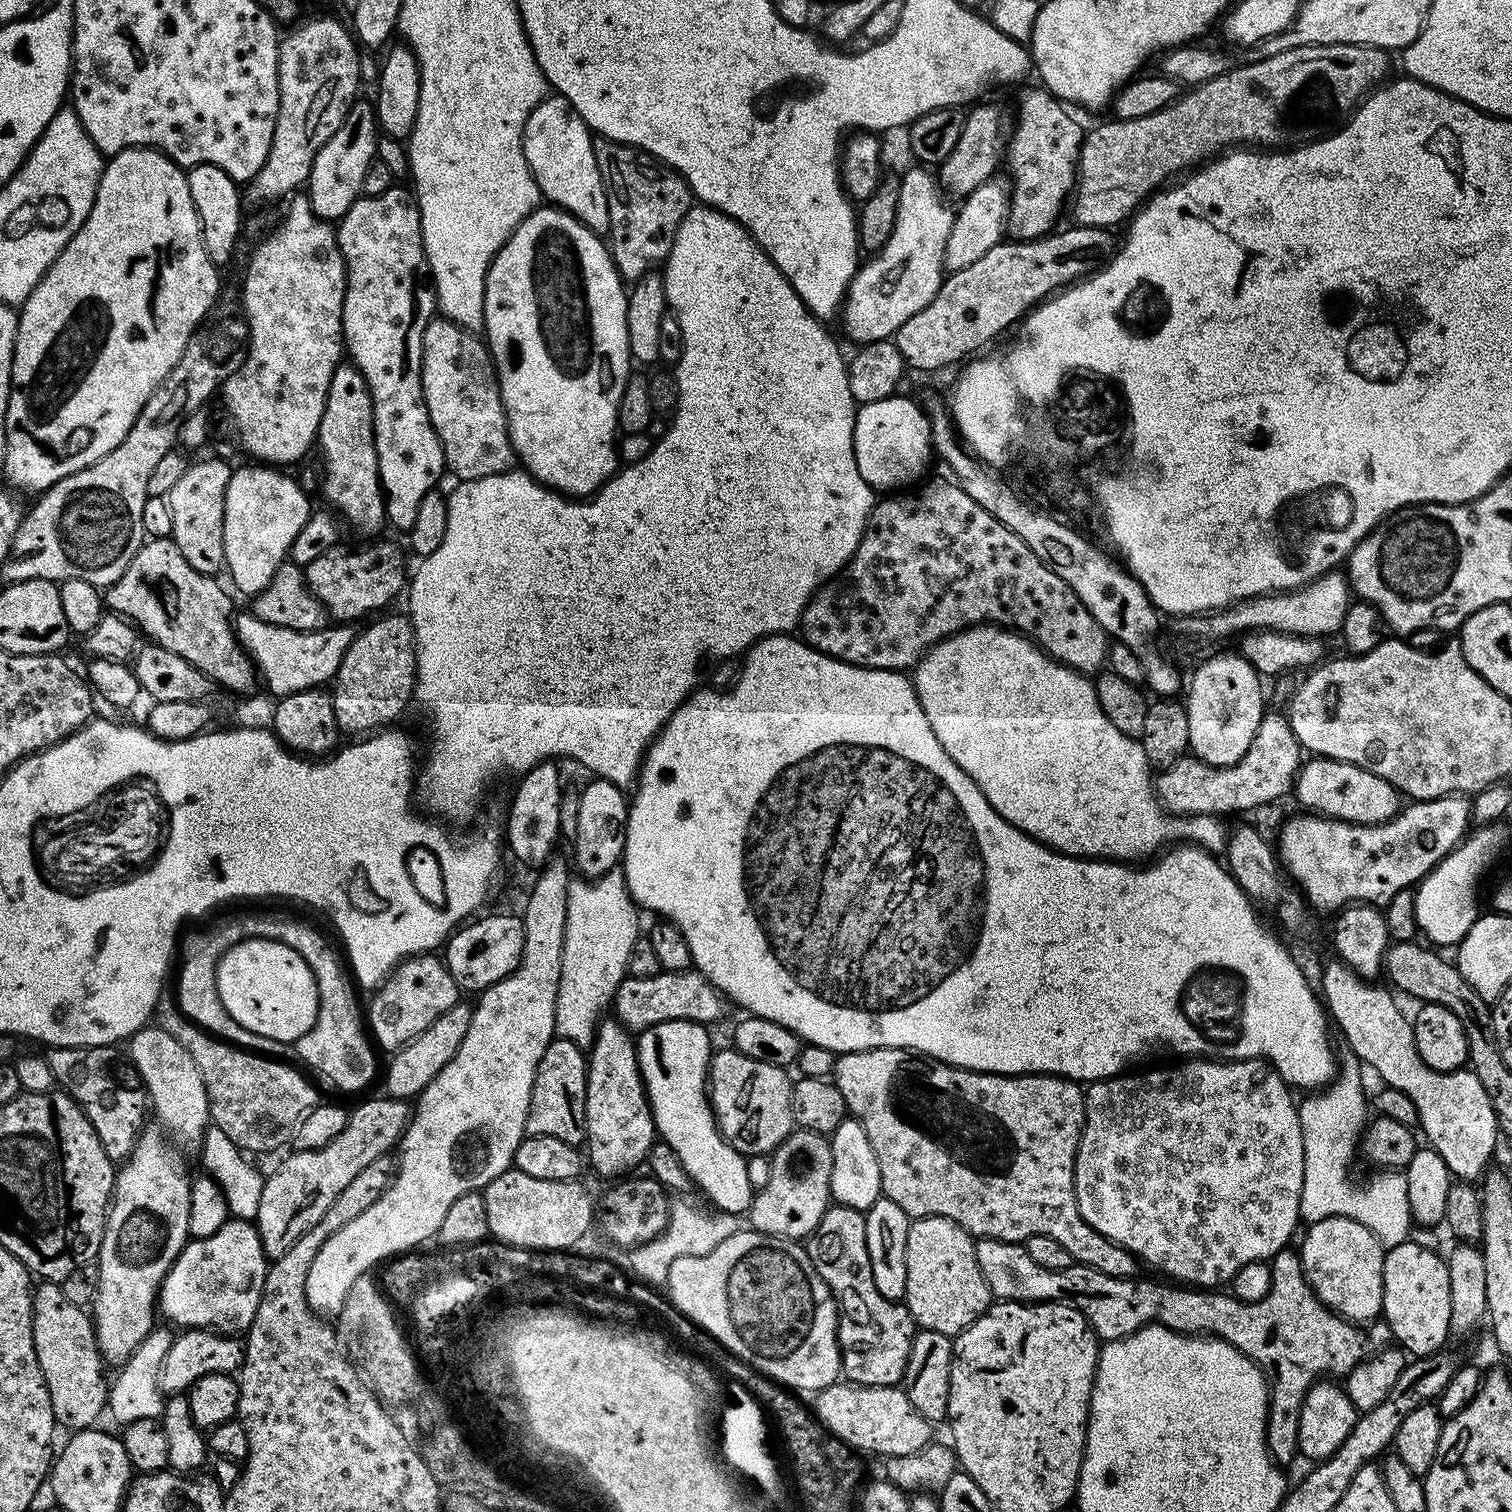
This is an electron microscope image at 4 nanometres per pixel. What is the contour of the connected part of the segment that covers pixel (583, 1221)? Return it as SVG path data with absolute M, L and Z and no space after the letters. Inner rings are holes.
M509 1170L498 1174L482 1190L486 1202L486 1222L488 1231L497 1236L499 1243L513 1248L529 1250L568 1250L571 1244L576 1244L588 1232L588 1227L594 1224L594 1200L588 1197L586 1189L575 1179L543 1180L530 1177L529 1174L517 1170Z

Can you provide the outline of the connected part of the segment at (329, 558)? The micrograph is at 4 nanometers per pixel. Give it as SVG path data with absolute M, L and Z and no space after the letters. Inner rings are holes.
M379 540L361 543L364 544L361 548L337 546L314 558L314 562L303 565L304 581L308 583L308 589L322 602L325 613L331 619L332 616L336 619L333 621L363 621L379 613L383 604L390 603L399 592L401 595L405 591L404 556L399 546L388 540Z

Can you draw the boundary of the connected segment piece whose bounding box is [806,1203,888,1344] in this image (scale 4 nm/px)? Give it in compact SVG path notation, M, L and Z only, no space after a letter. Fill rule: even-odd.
M833 1203L815 1221L816 1233L806 1240L808 1261L812 1263L812 1272L821 1276L830 1286L842 1288L842 1300L848 1312L868 1312L864 1324L856 1324L850 1318L842 1321L842 1338L839 1342L860 1344L866 1342L864 1334L878 1334L878 1342L884 1344L884 1303L886 1297L878 1292L874 1284L874 1274L870 1254L867 1252L867 1218L865 1213L845 1204ZM846 1328L856 1328L854 1336L846 1336Z

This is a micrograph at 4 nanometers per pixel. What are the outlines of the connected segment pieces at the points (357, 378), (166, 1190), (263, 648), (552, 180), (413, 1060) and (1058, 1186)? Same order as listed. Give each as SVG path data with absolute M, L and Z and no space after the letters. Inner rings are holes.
M351 362L337 364L334 374L330 378L330 386L326 394L326 406L322 410L322 418L320 419L318 452L319 448L321 454L324 455L325 498L333 504L331 507L335 509L339 519L345 525L348 523L358 535L364 536L360 538L375 537L377 535L375 532L380 527L385 527L386 524L386 496L380 487L376 435L374 434L374 406L366 378Z
M141 1135L137 1139L126 1162L119 1165L115 1173L115 1188L111 1194L110 1207L107 1209L107 1224L102 1238L98 1265L100 1281L96 1284L96 1312L94 1327L96 1340L100 1344L100 1355L109 1365L120 1366L132 1352L147 1338L150 1325L148 1315L157 1307L160 1286L168 1272L179 1258L180 1252L188 1243L190 1222L192 1180L186 1170L172 1170L168 1162L176 1162L181 1156L178 1148L167 1144L160 1136ZM164 1162L164 1166L160 1166ZM136 1208L150 1208L160 1216L168 1218L168 1244L166 1254L156 1260L148 1260L136 1270L128 1270L116 1252L116 1234L124 1218Z
M251 614L237 615L234 627L237 640L256 665L263 687L265 684L276 698L327 685L335 677L354 635L348 626L325 626L314 632L299 632L259 620Z
M559 94L545 95L543 102L533 110L530 118L524 123L524 157L528 163L528 169L532 172L536 185L540 188L540 195L549 205L564 209L572 216L579 219L581 216L590 216L600 210L600 204L606 202L606 190L602 182L602 174L598 168L594 168L595 158L590 158L590 152L594 152L592 141L593 133L588 123L572 109L572 103Z
M458 1002L446 1014L442 1014L433 1024L425 1030L421 1036L409 1040L403 1048L395 1053L396 1056L388 1064L388 1092L392 1098L407 1097L409 1092L412 1098L420 1095L420 1091L435 1078L438 1070L454 1058L458 1046L462 1046L462 1038L466 1038L466 1030L470 1030L470 1018L473 1005L471 1003Z
M867 1048L861 1052L842 1052L837 1055L836 1067L831 1079L845 1099L845 1106L851 1119L857 1120L874 1146L880 1171L880 1190L882 1196L896 1202L910 1218L921 1216L941 1216L950 1218L957 1226L967 1229L973 1237L990 1240L1005 1240L1008 1244L1019 1244L1034 1234L1050 1234L1065 1250L1070 1250L1073 1261L1085 1264L1087 1268L1098 1270L1102 1274L1132 1278L1137 1275L1138 1261L1132 1253L1122 1246L1110 1242L1098 1234L1082 1218L1076 1201L1076 1151L1080 1145L1080 1135L1084 1129L1084 1093L1085 1089L1075 1080L1065 1080L1063 1076L1047 1074L1025 1074L1023 1076L999 1076L997 1072L971 1072L968 1068L954 1068L943 1062L931 1063L928 1076L912 1076L911 1069L918 1072L930 1064L929 1057L906 1048Z

